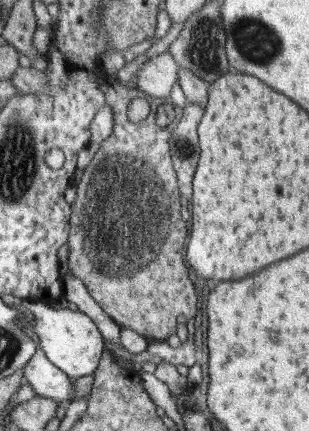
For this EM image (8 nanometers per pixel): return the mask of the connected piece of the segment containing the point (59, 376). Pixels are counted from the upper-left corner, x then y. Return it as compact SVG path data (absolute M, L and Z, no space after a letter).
M37 340L37 351L31 356L27 365L23 368L24 383L29 383L37 396L43 396L57 400L66 406L73 394L73 382L75 379L67 377L59 367L55 367L45 351L40 347L40 341Z

